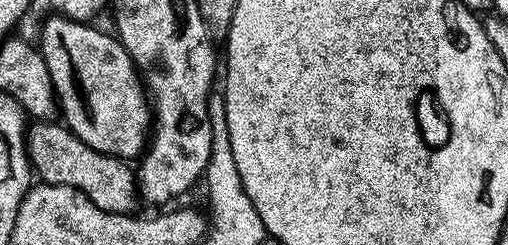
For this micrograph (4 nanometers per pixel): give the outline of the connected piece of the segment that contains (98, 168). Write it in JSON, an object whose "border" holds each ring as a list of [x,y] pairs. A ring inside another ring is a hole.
{"border":[[[56,120],[51,122],[33,121],[27,127],[26,141],[28,143],[28,161],[31,162],[35,177],[40,182],[49,182],[80,190],[91,202],[98,204],[98,208],[102,208],[102,212],[132,214],[135,211],[136,202],[138,203],[138,178],[133,167],[131,170],[128,167],[131,165],[125,159],[103,154],[82,144],[82,140],[78,140],[78,136],[74,136],[67,126]]]}

